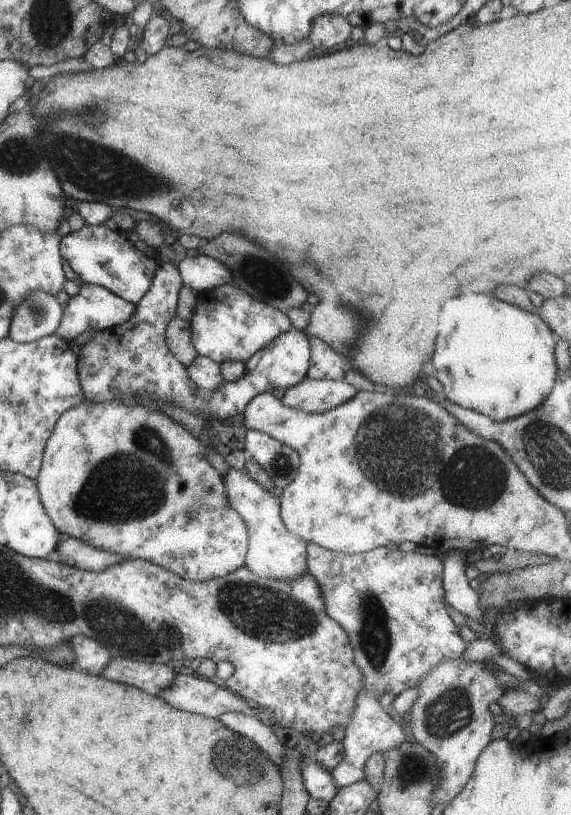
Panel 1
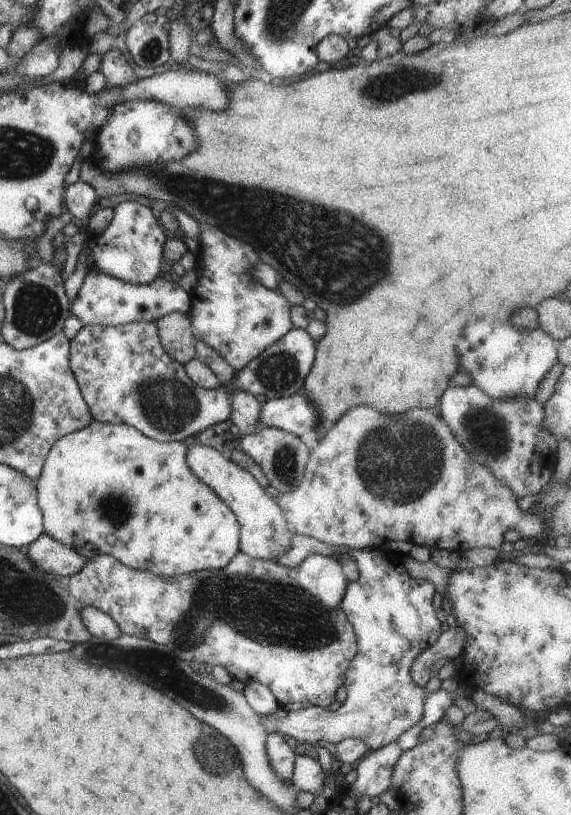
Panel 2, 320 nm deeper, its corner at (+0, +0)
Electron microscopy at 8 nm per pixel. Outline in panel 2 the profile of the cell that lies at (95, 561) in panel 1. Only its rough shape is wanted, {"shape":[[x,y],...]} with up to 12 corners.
{"shape":[[45,533],[22,550],[36,569],[57,577],[86,561]]}

